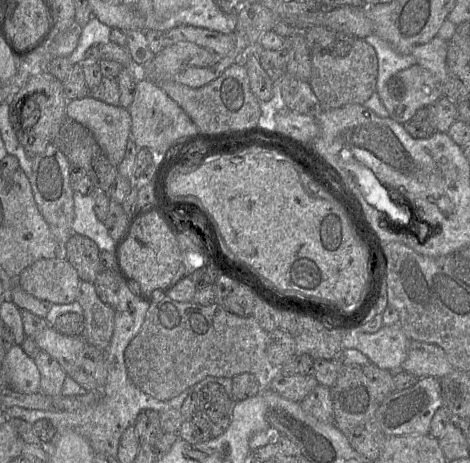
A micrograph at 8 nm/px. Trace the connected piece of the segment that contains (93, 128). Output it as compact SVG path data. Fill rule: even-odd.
M88 95L68 101L66 114L92 132L112 164L118 166L123 161L132 124L127 108Z

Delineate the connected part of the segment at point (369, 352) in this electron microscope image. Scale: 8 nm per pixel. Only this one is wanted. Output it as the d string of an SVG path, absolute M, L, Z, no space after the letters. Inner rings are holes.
M397 323L393 325L383 325L374 333L357 332L356 348L366 355L371 363L394 374L404 371L401 367L407 358L410 341L411 339L403 332L400 323Z

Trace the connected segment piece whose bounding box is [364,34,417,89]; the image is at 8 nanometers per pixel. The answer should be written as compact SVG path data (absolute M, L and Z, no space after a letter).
M376 34L364 38L375 49L378 58L376 89L382 89L385 83L396 73L417 64L412 54L397 52L388 42Z

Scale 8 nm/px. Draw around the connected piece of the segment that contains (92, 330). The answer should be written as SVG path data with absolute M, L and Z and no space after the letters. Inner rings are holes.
M86 281L80 282L78 295L75 301L81 305L85 320L83 337L89 345L106 352L114 329L114 318L116 314L114 307L103 303L97 295L94 284Z

